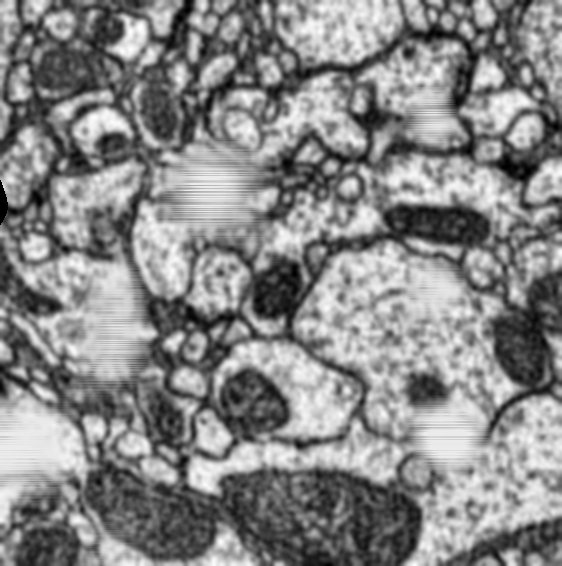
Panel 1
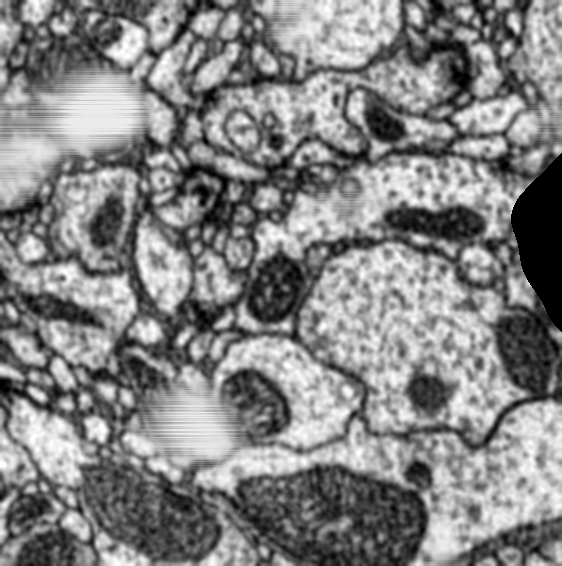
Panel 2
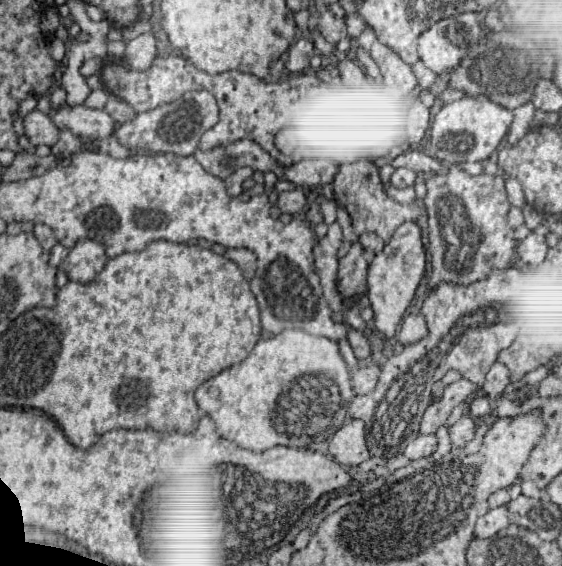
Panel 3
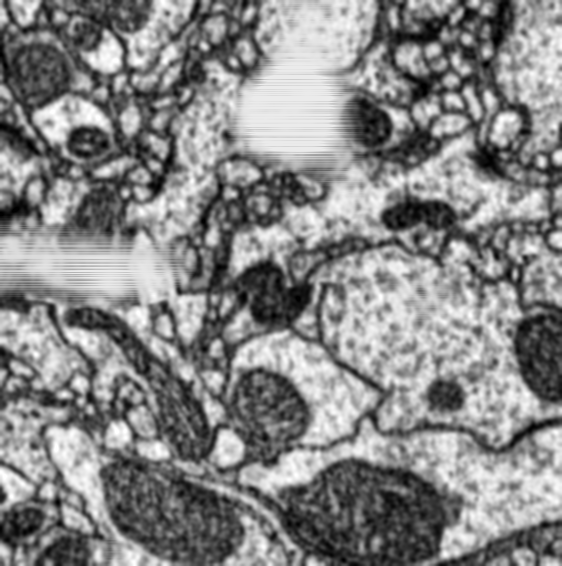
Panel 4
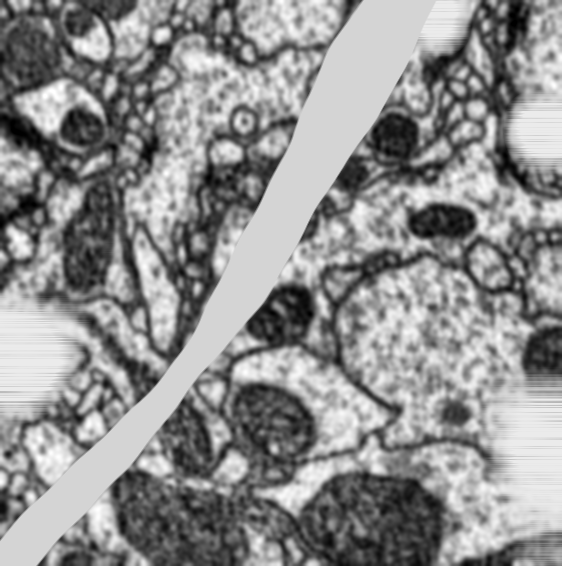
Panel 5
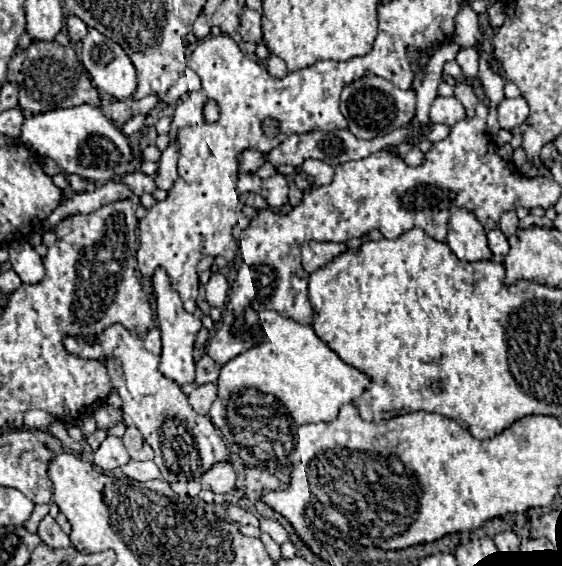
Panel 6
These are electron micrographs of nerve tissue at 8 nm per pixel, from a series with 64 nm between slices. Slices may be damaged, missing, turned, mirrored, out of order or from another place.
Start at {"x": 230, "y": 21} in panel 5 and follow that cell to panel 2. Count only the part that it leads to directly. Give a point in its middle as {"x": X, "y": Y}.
{"x": 266, "y": 63}

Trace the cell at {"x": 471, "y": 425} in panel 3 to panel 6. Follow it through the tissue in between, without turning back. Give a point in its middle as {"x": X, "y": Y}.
{"x": 112, "y": 453}

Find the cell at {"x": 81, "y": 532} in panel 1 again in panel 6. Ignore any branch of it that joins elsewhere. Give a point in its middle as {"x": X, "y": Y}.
{"x": 50, "y": 532}

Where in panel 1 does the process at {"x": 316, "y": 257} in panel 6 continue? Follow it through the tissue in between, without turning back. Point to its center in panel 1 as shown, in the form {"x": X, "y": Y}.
{"x": 318, "y": 252}

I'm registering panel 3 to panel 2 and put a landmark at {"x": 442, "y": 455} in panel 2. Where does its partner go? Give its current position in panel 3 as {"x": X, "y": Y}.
{"x": 119, "y": 455}

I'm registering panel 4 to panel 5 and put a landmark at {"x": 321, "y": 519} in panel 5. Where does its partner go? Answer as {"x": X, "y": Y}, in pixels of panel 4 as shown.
{"x": 321, "y": 509}

